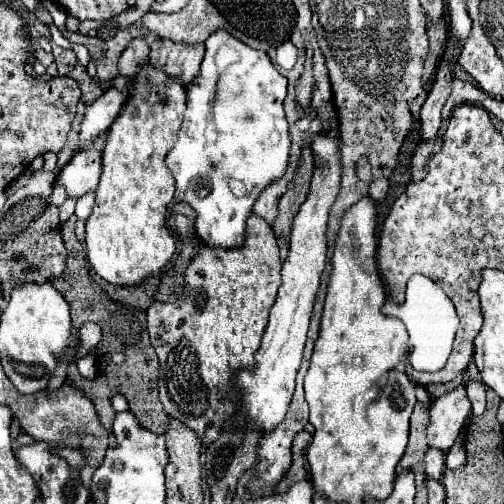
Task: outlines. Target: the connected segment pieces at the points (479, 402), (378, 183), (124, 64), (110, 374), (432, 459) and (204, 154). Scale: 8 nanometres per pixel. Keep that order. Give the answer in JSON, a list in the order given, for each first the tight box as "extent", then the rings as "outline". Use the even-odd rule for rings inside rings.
[{"extent":[466,381,486,415],"outline":[[[472,381],[466,387],[468,387],[468,397],[472,401],[474,415],[482,415],[486,409],[486,387],[480,381]]]},{"extent":[370,179,388,201],"outline":[[[376,179],[374,183],[370,183],[370,197],[374,201],[384,201],[388,193],[388,179]]]},{"extent":[118,37,150,77],"outline":[[[134,37],[118,59],[120,75],[134,77],[140,71],[140,65],[148,61],[148,53],[150,53],[150,47],[148,47],[146,39],[144,37]]]},{"extent":[52,215,170,435],"outline":[[[72,215],[62,225],[62,239],[64,239],[64,245],[68,251],[68,265],[60,279],[52,279],[52,285],[68,301],[70,313],[72,313],[72,323],[76,327],[82,327],[86,321],[98,323],[102,327],[102,339],[96,345],[96,361],[98,361],[96,379],[88,381],[88,379],[76,377],[76,367],[68,365],[68,371],[66,371],[68,381],[94,403],[98,419],[106,431],[112,429],[112,421],[114,421],[114,409],[110,405],[110,399],[112,399],[112,395],[124,395],[130,401],[130,407],[132,407],[134,415],[138,417],[138,421],[152,433],[162,435],[168,427],[170,417],[166,415],[162,403],[158,401],[158,357],[148,339],[146,313],[142,309],[112,301],[106,295],[106,291],[102,291],[102,287],[92,281],[86,261],[84,261],[82,245],[74,235],[74,223],[76,223],[76,217]]]},{"extent":[424,447,444,479],"outline":[[[428,447],[426,455],[424,455],[424,469],[426,469],[428,477],[440,479],[442,473],[444,473],[444,453],[438,451],[438,449]]]},{"extent":[166,29,288,247],"outline":[[[224,29],[206,39],[206,55],[198,77],[186,87],[186,111],[178,139],[166,155],[166,165],[176,179],[176,201],[188,203],[196,211],[198,235],[208,245],[240,247],[244,243],[246,219],[258,193],[284,175],[288,165],[288,123],[282,109],[286,97],[286,77],[276,71],[266,51],[252,49]]]}]

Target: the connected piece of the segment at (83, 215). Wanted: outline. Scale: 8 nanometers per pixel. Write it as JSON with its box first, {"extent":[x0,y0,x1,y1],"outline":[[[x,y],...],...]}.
{"extent":[76,193,94,221],"outline":[[[94,193],[90,195],[84,195],[80,201],[76,201],[76,217],[86,221],[92,213],[92,205],[94,205]]]}

